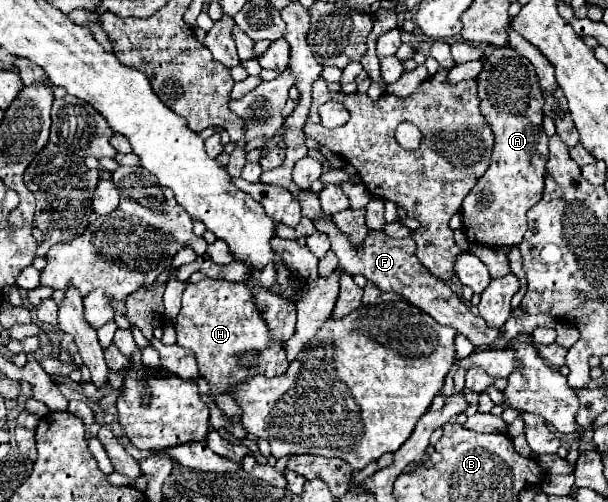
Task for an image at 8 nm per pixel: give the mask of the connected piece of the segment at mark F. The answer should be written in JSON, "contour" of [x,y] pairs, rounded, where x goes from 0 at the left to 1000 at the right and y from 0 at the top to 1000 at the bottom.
{"contour":[[[530,432],[530,436],[516,436],[513,444],[516,444],[516,452],[523,460],[530,460],[530,464],[536,464],[543,472],[546,500],[553,504],[553,512],[559,520],[559,532],[566,540],[572,540],[576,548],[586,548],[586,544],[599,548],[605,560],[612,560],[628,580],[658,584],[671,604],[678,604],[688,616],[694,616],[697,624],[711,627],[720,643],[740,647],[753,663],[766,667],[783,691],[809,691],[813,687],[822,659],[806,655],[789,627],[780,631],[776,620],[770,616],[770,608],[730,560],[707,548],[701,540],[701,532],[694,532],[688,524],[688,516],[684,516],[684,484],[674,472],[645,476],[632,460],[609,460],[605,472],[599,476],[599,492],[586,492],[582,484],[572,480],[572,472],[566,464],[556,460],[556,452],[546,444],[546,436]]]}

